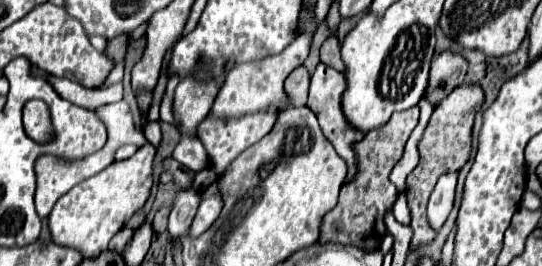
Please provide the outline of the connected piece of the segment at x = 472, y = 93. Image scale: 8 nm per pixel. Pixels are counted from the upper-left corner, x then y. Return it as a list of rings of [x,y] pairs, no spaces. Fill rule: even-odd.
[[[462,84],[456,86],[444,100],[440,100],[434,106],[434,112],[430,116],[428,126],[424,128],[424,134],[418,142],[418,152],[420,152],[420,164],[410,172],[408,176],[408,186],[406,186],[406,198],[408,206],[412,210],[412,248],[418,244],[430,244],[436,236],[436,232],[428,226],[428,216],[426,216],[426,204],[430,198],[430,192],[434,190],[436,180],[450,172],[450,170],[460,170],[472,152],[472,126],[474,126],[474,116],[484,104],[484,92],[476,84]]]

